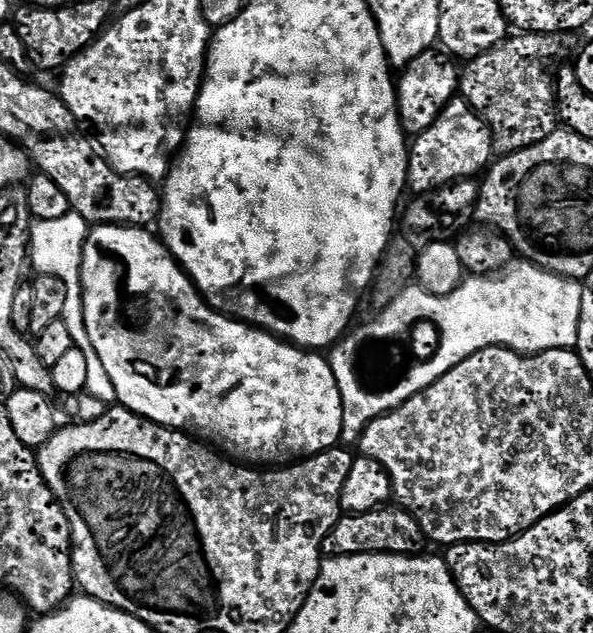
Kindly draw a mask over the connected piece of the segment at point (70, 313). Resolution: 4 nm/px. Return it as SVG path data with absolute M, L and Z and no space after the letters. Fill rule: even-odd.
M70 211L61 216L61 219L36 220L31 226L31 247L29 250L29 265L36 274L44 277L56 277L65 283L65 296L68 300L65 303L62 321L72 335L74 348L85 355L85 363L89 363L89 382L101 383L109 382L109 375L105 367L101 364L101 359L97 359L97 351L93 351L93 343L89 343L89 331L85 327L83 318L83 276L81 267L83 266L83 248L87 242L89 232L89 222L80 213Z

